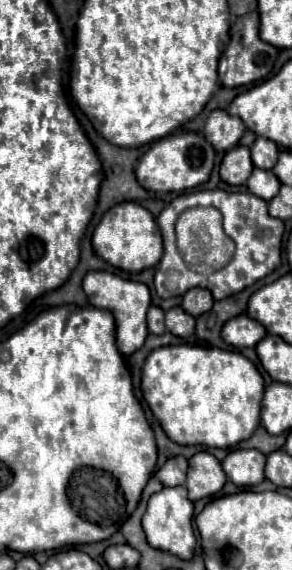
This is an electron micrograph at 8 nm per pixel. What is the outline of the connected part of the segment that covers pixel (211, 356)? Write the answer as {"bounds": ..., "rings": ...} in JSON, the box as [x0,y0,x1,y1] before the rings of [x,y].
{"bounds":[142,345,264,447],"rings":[[[202,345],[154,349],[142,367],[142,395],[164,433],[180,445],[234,447],[260,425],[264,379],[256,365],[238,351]]]}

